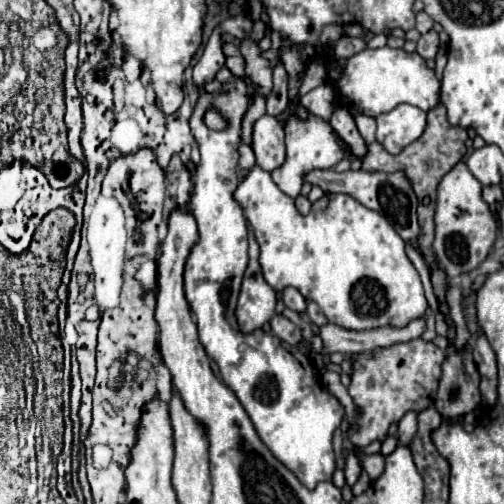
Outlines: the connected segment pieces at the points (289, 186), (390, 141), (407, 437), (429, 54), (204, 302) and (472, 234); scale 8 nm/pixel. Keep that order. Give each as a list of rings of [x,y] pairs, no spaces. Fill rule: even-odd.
[[[290,112],[286,118],[286,162],[280,170],[274,170],[274,182],[280,190],[286,190],[288,196],[296,198],[304,186],[304,176],[316,168],[334,168],[342,158],[346,158],[346,148],[340,144],[338,134],[330,128],[328,120],[308,114],[306,120],[298,112]]]
[[[392,110],[378,116],[376,140],[390,152],[400,154],[410,142],[418,140],[426,130],[426,112],[414,110]]]
[[[408,412],[408,414],[400,420],[400,426],[398,426],[400,444],[402,444],[402,446],[408,446],[414,434],[416,434],[416,412]]]
[[[430,30],[428,34],[420,36],[418,40],[418,50],[416,50],[422,58],[434,58],[436,52],[438,52],[438,34],[434,30]]]
[[[232,76],[230,82],[222,84],[222,92],[202,92],[192,110],[190,130],[202,158],[190,170],[192,192],[186,206],[196,218],[200,238],[186,260],[186,300],[198,318],[198,334],[206,354],[216,360],[222,382],[236,394],[248,412],[262,442],[308,490],[314,490],[318,482],[332,480],[332,472],[336,470],[332,434],[342,422],[344,408],[328,390],[318,386],[316,368],[308,364],[308,356],[296,346],[290,346],[272,334],[264,334],[262,330],[260,336],[258,332],[244,336],[234,318],[240,282],[248,266],[248,224],[242,206],[234,198],[234,190],[240,182],[238,146],[248,100],[248,84],[242,78]],[[208,108],[218,108],[222,112],[228,120],[228,130],[214,132],[204,124],[202,118]]]
[[[458,162],[438,186],[436,204],[436,238],[434,252],[440,266],[450,278],[472,272],[490,252],[496,240],[496,220],[488,204],[482,200],[482,184],[472,176],[464,162]]]

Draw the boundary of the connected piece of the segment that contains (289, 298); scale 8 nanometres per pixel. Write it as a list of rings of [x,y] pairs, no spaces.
[[[286,288],[286,290],[282,292],[282,300],[284,300],[284,304],[286,304],[288,308],[292,308],[294,312],[298,312],[298,314],[304,314],[304,312],[306,312],[306,300],[302,298],[302,294],[300,294],[296,288]]]

